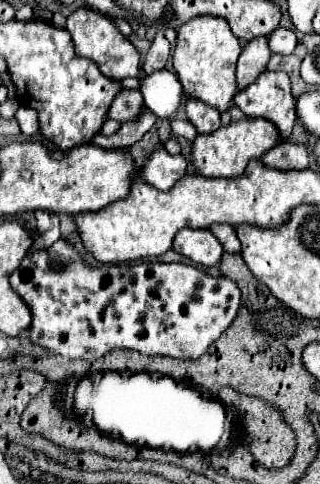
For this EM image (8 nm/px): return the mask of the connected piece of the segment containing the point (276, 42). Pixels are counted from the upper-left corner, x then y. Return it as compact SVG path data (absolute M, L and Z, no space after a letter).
M277 27L269 37L271 51L279 53L279 55L293 55L295 45L297 45L295 33L291 29L285 29L285 27Z

